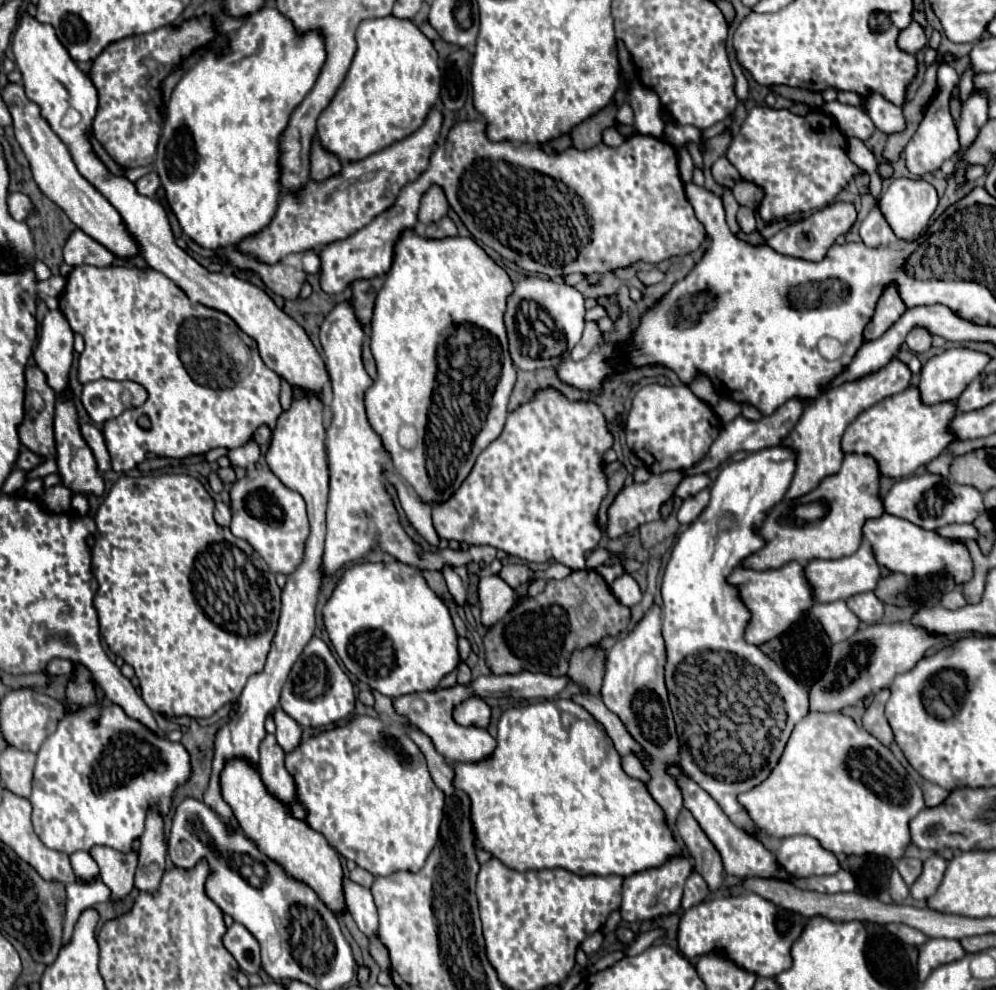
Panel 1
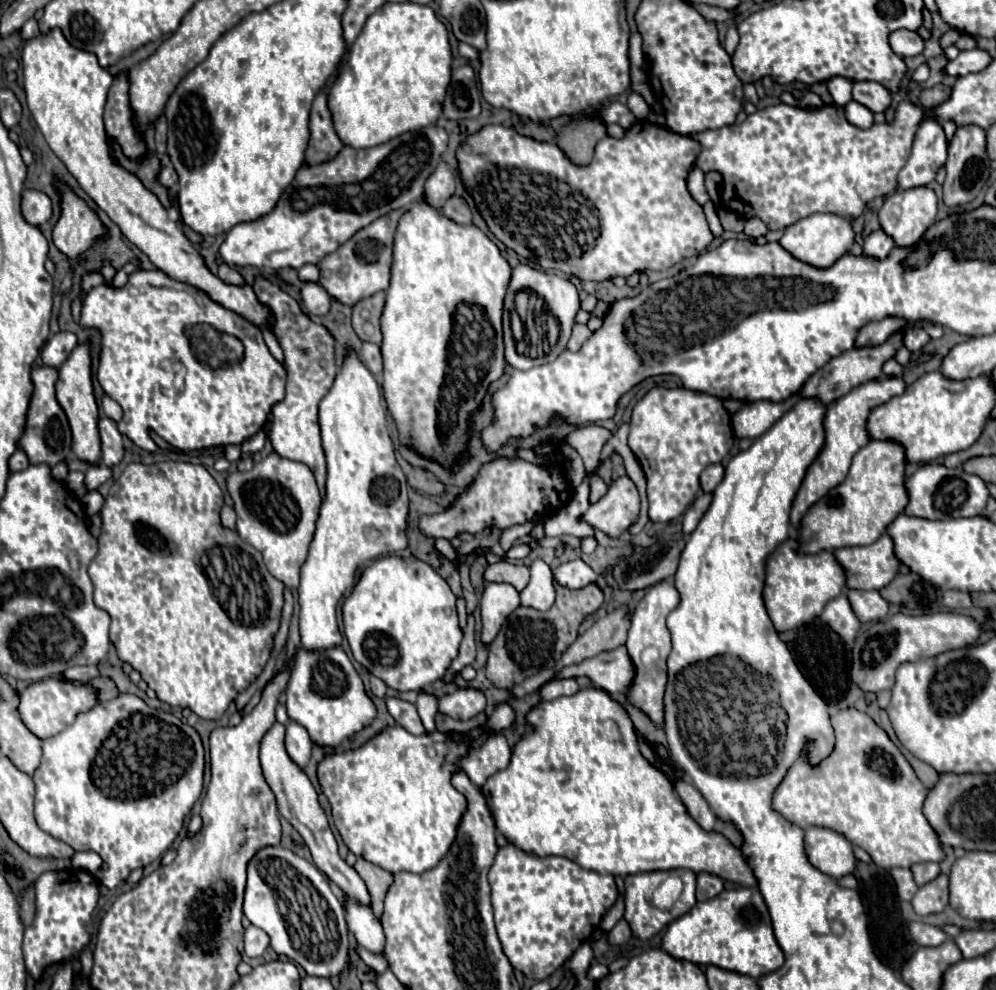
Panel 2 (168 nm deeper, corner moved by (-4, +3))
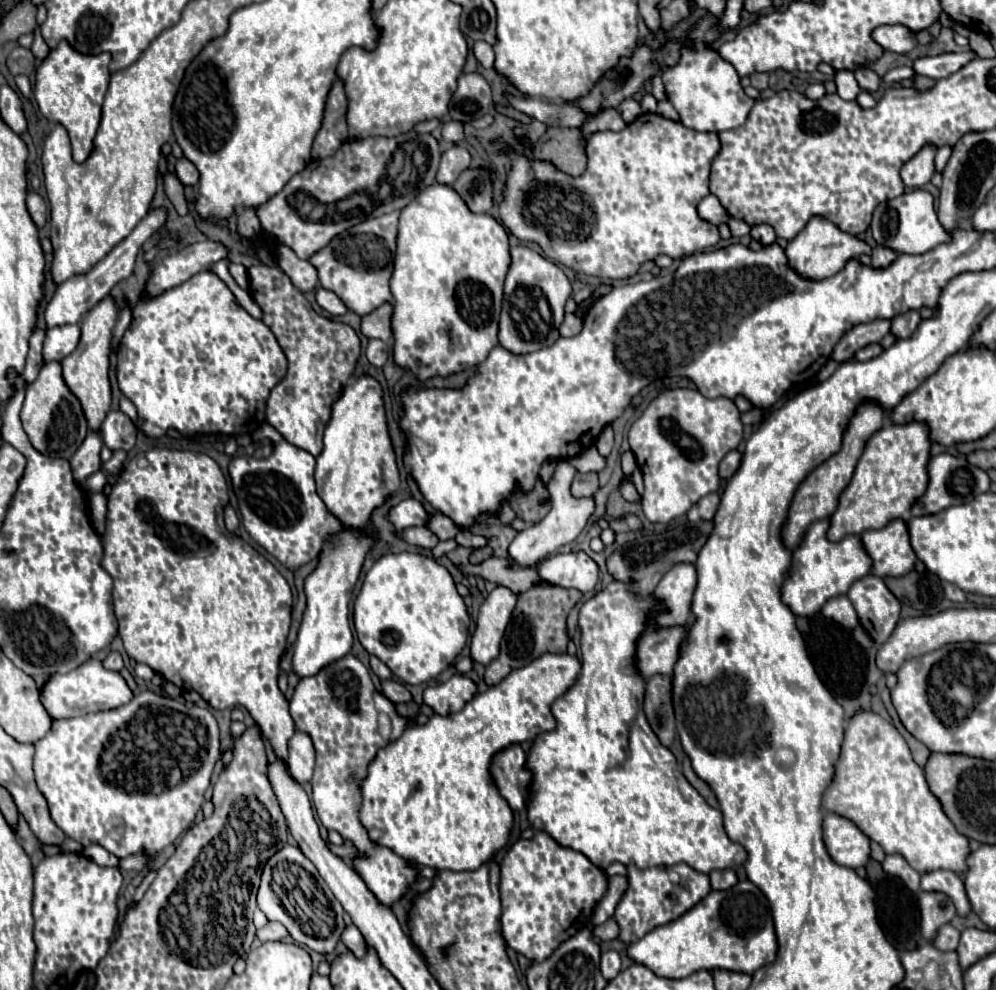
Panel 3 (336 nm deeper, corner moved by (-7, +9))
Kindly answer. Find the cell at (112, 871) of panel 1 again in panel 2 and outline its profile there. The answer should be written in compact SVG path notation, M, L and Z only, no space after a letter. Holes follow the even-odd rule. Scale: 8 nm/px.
M78 851L72 857L72 867L94 874L102 867L102 858L94 851Z

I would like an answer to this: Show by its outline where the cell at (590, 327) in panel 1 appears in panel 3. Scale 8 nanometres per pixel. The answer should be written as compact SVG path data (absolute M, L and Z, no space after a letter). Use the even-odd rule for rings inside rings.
M567 313L567 315L565 315L565 323L563 323L563 327L559 329L559 333L561 333L561 337L573 337L573 335L579 335L581 329L583 329L583 321L581 321L577 315Z

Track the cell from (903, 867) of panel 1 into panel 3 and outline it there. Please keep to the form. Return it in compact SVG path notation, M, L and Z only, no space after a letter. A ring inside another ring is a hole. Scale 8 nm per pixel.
M937 869L937 871L923 873L921 875L921 889L923 891L943 891L945 895L949 895L953 899L959 915L967 915L971 911L963 881L953 871Z

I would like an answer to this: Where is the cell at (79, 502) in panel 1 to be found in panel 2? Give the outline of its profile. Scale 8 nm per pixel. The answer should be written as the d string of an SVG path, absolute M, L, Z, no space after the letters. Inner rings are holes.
M96 490L89 491L81 498L85 510L89 516L98 514L104 504L103 496Z

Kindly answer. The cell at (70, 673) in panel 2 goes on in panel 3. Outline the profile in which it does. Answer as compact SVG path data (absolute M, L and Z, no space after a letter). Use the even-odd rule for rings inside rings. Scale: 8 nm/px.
M111 651L111 653L103 659L103 667L105 667L105 669L113 669L113 671L123 669L123 659L121 659L121 655L119 655L117 651Z

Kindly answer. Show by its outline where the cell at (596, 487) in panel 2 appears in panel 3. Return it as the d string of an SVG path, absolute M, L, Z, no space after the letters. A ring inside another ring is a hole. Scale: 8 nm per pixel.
M577 473L573 483L571 483L571 493L575 497L591 497L599 491L599 481L597 481L597 473Z

